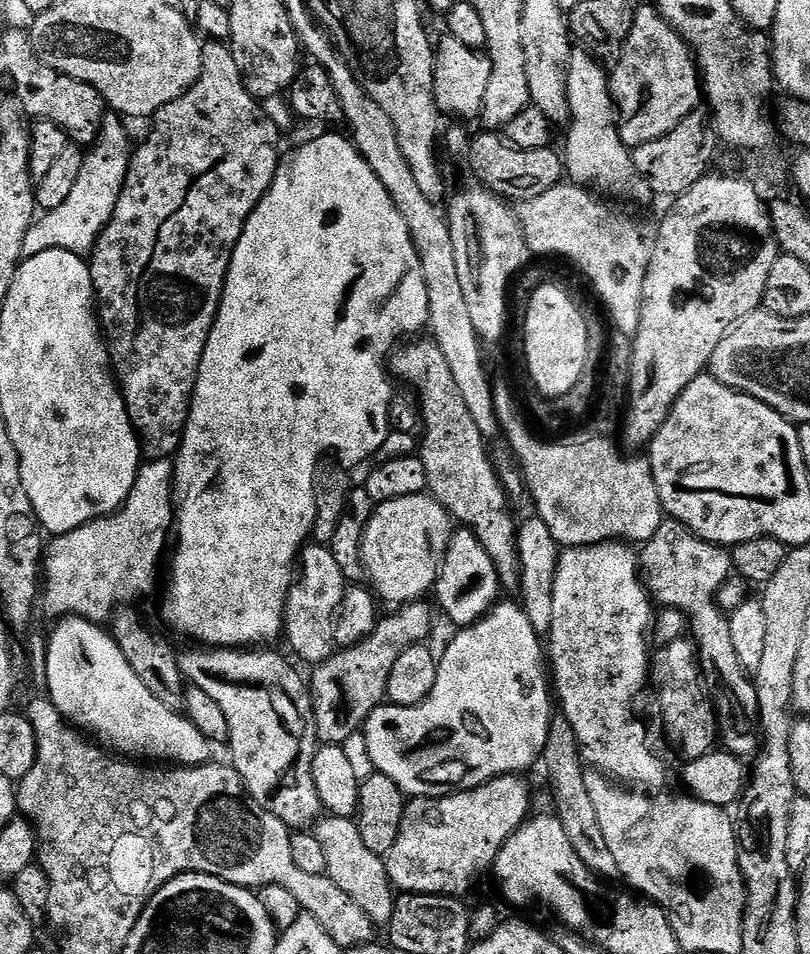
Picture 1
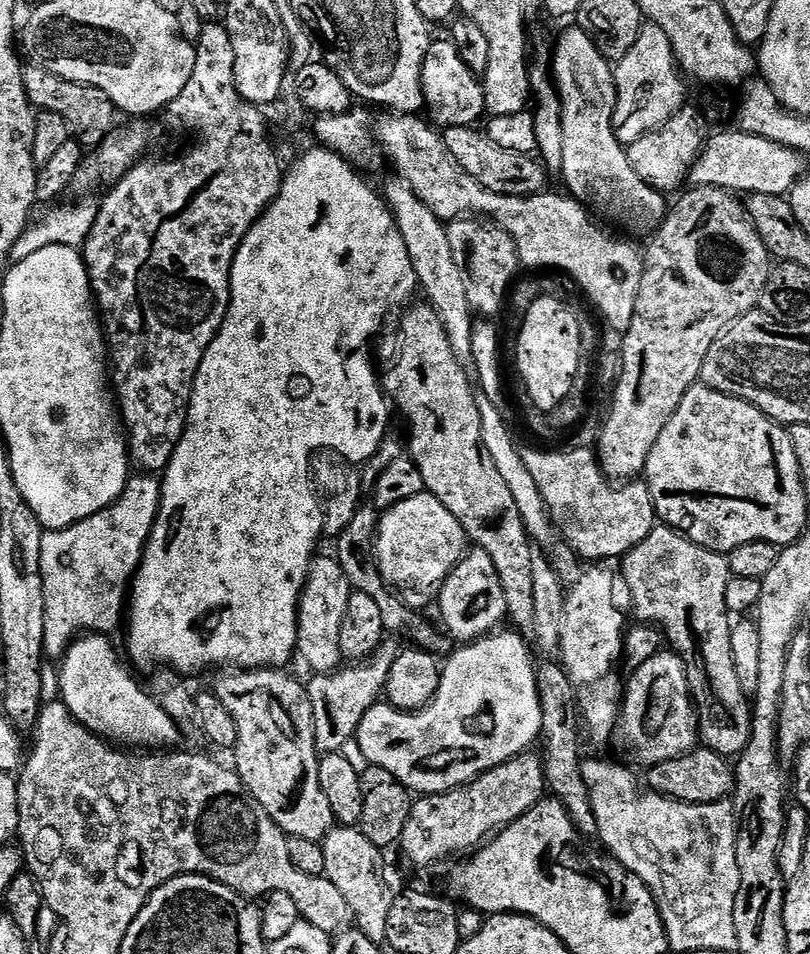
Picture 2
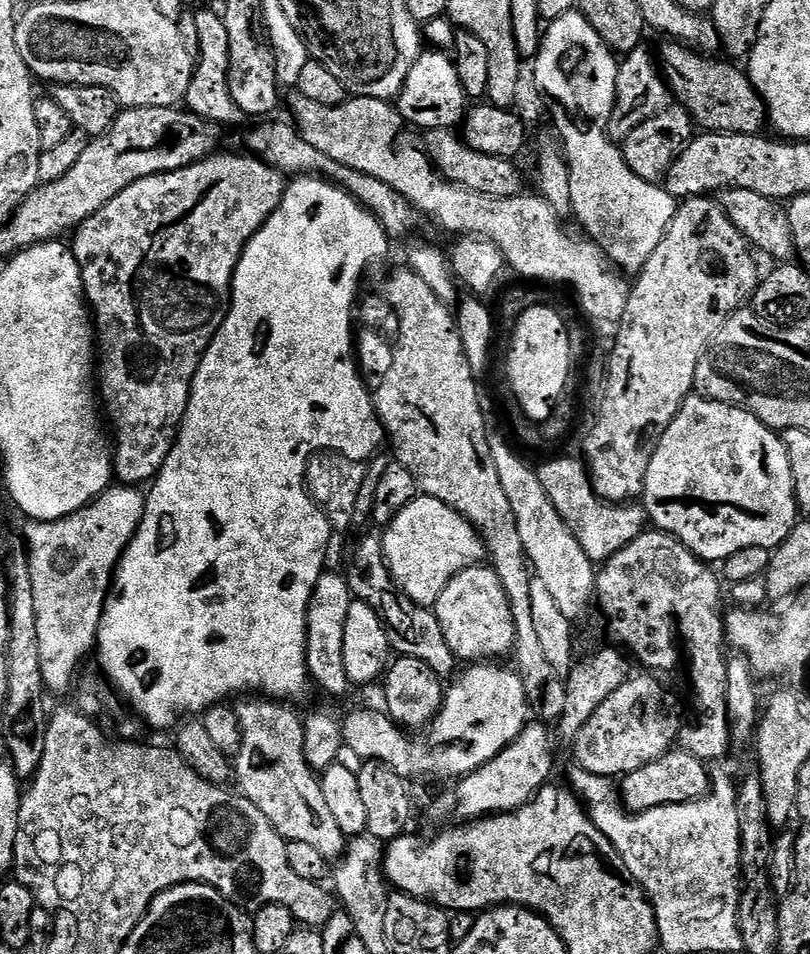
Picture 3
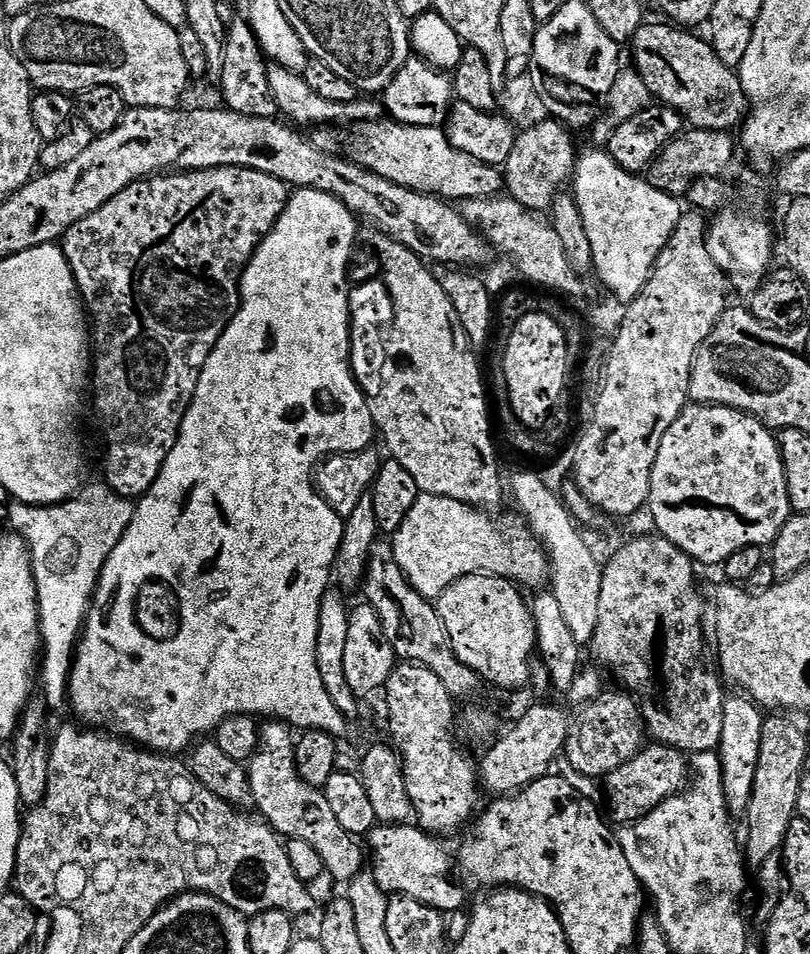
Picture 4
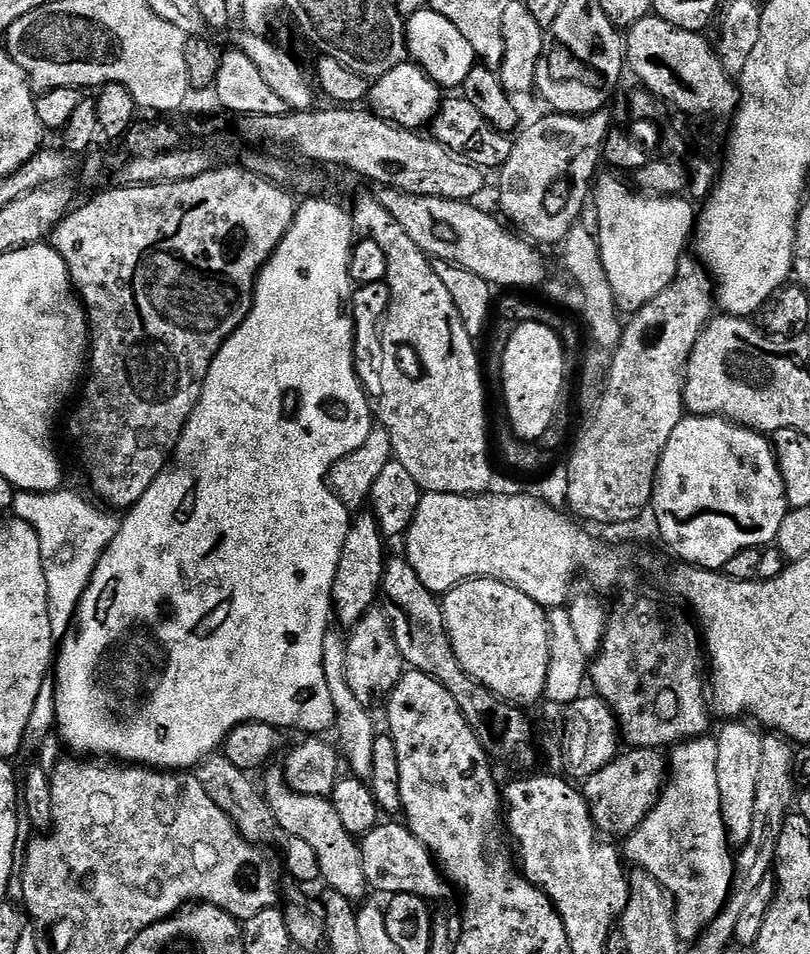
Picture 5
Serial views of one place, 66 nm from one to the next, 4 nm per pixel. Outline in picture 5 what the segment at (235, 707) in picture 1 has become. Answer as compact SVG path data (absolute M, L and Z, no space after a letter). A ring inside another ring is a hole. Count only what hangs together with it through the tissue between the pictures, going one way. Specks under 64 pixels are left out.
M269 767L263 773L262 791L264 801L276 819L276 827L285 837L302 838L318 854L318 870L320 880L328 883L327 887L333 892L343 894L353 902L365 899L364 895L370 892L366 870L362 866L362 850L360 840L342 826L338 814L334 810L331 799L323 796L303 796L298 794L284 781L283 767Z

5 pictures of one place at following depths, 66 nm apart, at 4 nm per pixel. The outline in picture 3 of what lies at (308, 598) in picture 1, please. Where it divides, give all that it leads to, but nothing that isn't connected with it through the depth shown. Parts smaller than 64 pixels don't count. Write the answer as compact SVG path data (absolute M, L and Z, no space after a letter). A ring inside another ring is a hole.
M325 571L318 580L307 610L307 668L309 677L332 696L342 696L350 690L348 675L343 661L343 639L347 611L354 597L349 590L347 579Z

